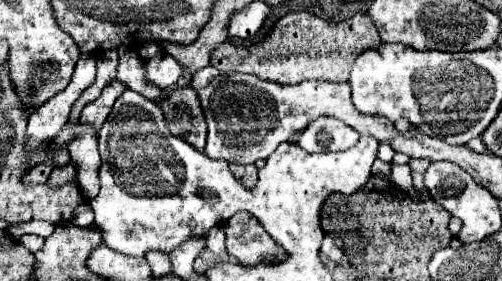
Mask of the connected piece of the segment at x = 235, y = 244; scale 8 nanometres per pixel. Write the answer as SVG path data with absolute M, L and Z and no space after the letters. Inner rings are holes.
M238 211L226 223L226 251L236 257L244 265L254 265L260 259L268 257L272 261L284 259L282 247L274 245L270 235L262 229L262 225L248 213Z

